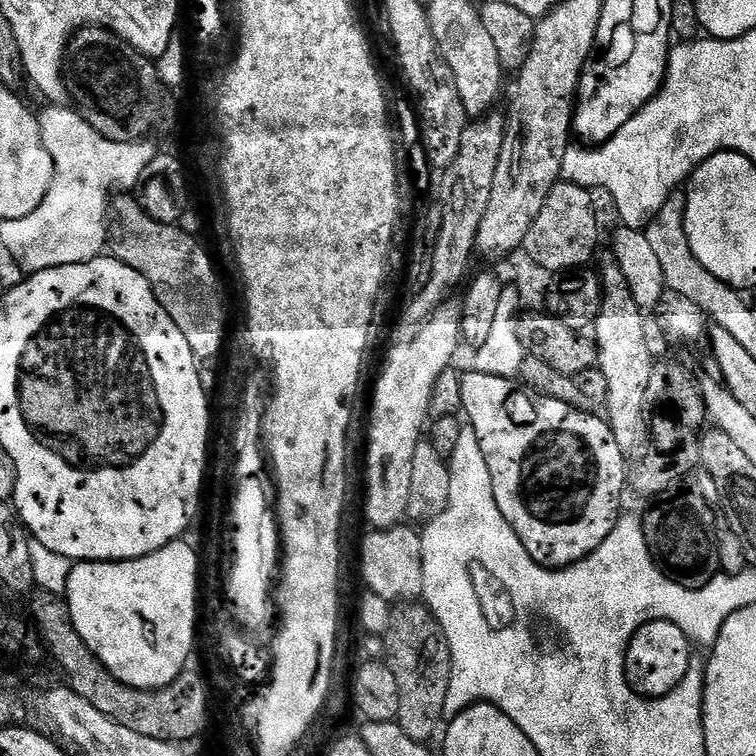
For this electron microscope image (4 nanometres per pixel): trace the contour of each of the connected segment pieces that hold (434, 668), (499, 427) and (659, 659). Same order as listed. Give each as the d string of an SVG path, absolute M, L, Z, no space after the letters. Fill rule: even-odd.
M404 602L393 607L390 626L383 640L387 652L386 663L398 681L400 701L396 720L400 728L410 734L410 738L421 742L431 741L431 736L441 731L446 720L444 707L452 677L452 655L442 626L423 603Z
M475 370L465 371L463 415L468 415L467 423L478 434L482 454L486 458L488 477L502 510L502 518L510 522L514 534L526 546L530 558L534 558L545 568L559 570L569 564L584 560L614 530L622 515L620 495L626 492L626 457L614 442L607 419L596 414L580 412L566 402L554 398L538 396L535 392L519 390L512 392L511 379L489 378L486 373Z
M650 620L641 623L632 640L628 643L628 652L624 656L624 669L628 675L628 685L639 696L650 700L670 694L682 678L686 678L688 669L694 663L692 648L688 645L688 636L679 623L671 620Z

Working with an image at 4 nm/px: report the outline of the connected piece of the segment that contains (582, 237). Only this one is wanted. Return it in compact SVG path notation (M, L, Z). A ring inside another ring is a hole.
M558 182L550 190L538 218L530 226L522 248L538 266L550 273L591 265L596 252L596 212L592 209L593 193L576 184Z

